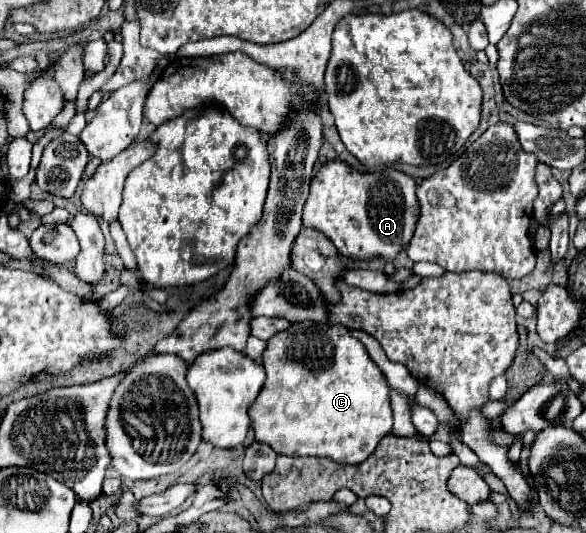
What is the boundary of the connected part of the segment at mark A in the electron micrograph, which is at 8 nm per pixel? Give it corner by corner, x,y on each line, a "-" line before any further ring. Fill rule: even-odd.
341,160
327,162
311,182
311,194
303,208
303,226
311,226
327,234
327,238
335,244
341,256
351,260
371,260
385,258
393,260
405,246
411,242
415,234
415,222
419,220
419,200
417,200
417,184
411,176
395,170
395,168
377,168
375,172
357,172

